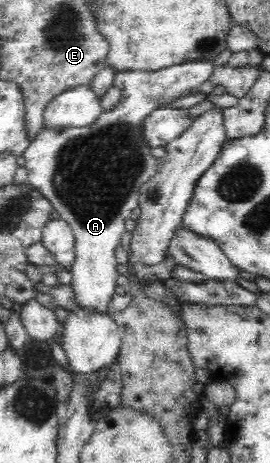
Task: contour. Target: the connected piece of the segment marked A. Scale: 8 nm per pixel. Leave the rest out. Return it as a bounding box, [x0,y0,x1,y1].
[23,59,213,314]

